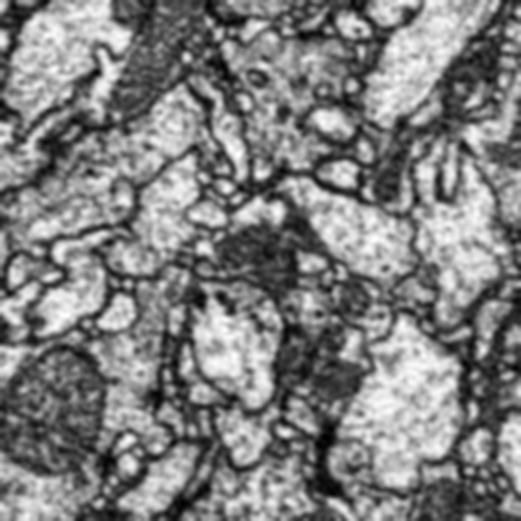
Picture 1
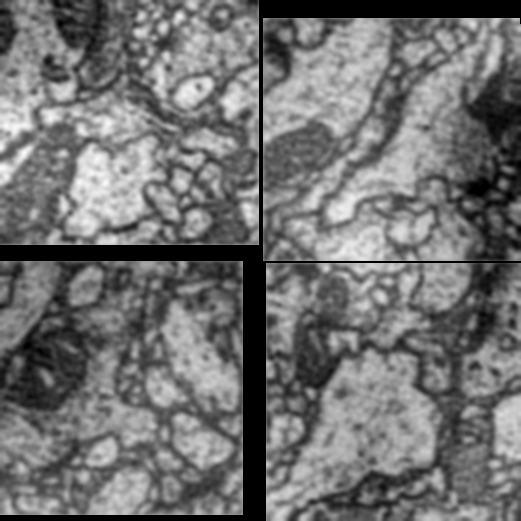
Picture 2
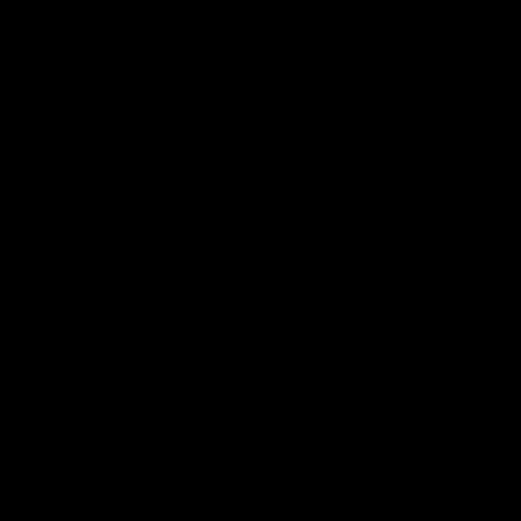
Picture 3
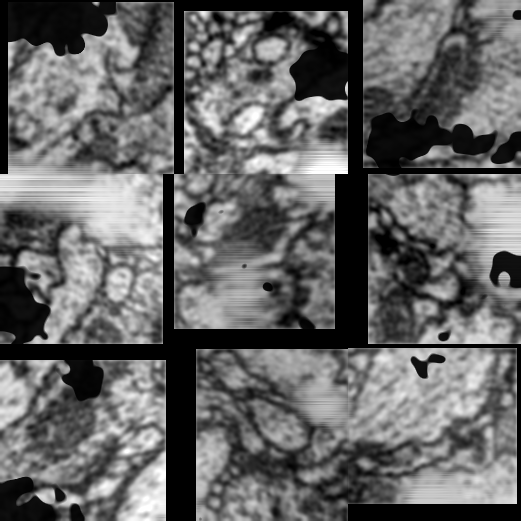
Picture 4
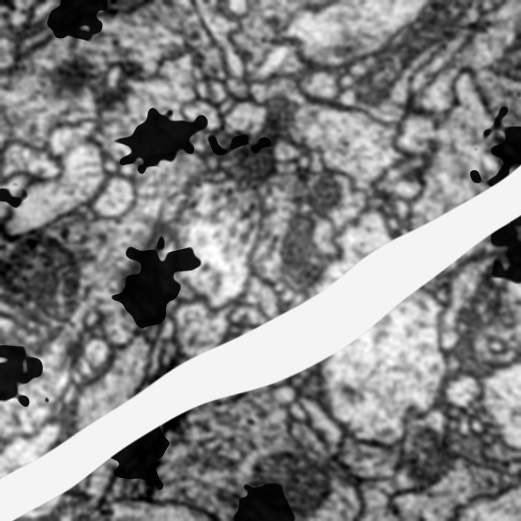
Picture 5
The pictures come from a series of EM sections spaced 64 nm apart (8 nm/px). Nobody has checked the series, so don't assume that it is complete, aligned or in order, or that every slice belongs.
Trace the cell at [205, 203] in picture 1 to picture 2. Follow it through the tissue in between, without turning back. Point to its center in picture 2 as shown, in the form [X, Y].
[166, 203]

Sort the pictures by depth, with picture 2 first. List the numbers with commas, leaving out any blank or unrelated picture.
2, 4, 5, 1

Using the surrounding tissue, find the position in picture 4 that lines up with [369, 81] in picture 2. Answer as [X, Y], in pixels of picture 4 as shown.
[427, 45]

